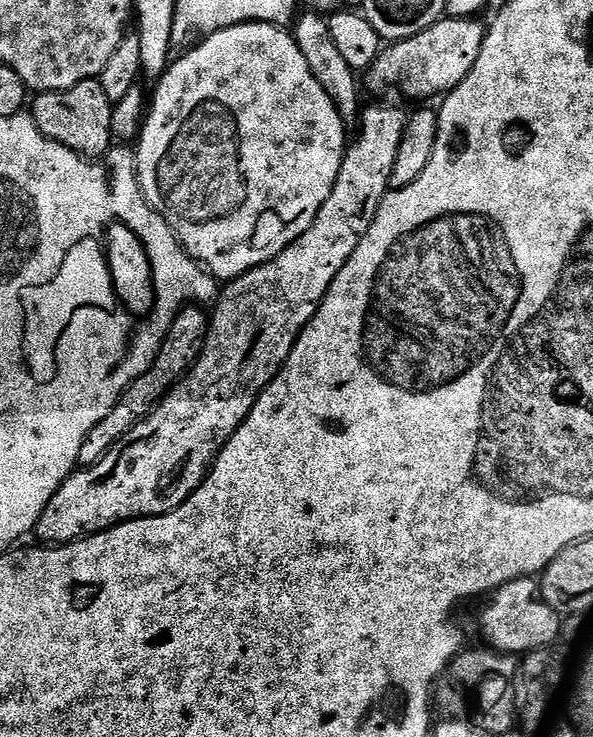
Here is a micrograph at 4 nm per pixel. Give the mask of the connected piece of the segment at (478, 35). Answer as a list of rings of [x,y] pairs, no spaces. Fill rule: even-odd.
[[[441,18],[426,30],[405,40],[389,43],[376,56],[376,61],[366,70],[368,88],[372,92],[388,92],[397,88],[404,96],[424,102],[427,96],[439,97],[457,88],[466,74],[474,70],[482,50],[485,21],[480,18]],[[440,92],[440,93],[439,93]]]

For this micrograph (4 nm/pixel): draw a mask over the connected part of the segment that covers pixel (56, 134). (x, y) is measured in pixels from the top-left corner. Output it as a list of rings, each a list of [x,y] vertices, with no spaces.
[[[99,79],[78,82],[70,90],[42,92],[30,104],[30,115],[38,130],[46,138],[66,146],[71,152],[77,152],[85,158],[107,157],[109,148],[113,147],[112,109],[113,101],[102,94]]]

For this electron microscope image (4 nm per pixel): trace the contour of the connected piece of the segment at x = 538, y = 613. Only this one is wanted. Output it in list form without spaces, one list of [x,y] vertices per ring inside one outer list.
[[[531,579],[511,580],[491,593],[488,605],[480,612],[480,632],[489,649],[497,653],[532,652],[553,639],[553,609],[540,599]]]

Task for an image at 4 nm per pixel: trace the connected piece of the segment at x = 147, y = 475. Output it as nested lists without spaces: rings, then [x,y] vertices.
[[[388,104],[366,108],[359,113],[360,129],[356,132],[356,141],[347,145],[334,190],[330,190],[330,198],[322,202],[312,227],[307,228],[272,260],[259,264],[257,268],[223,285],[214,301],[216,309],[208,316],[208,327],[198,355],[188,371],[169,388],[147,416],[137,421],[124,436],[113,441],[100,460],[81,467],[81,472],[73,471],[62,481],[36,519],[34,536],[40,539],[37,541],[48,546],[69,544],[72,540],[82,540],[95,532],[113,528],[116,524],[125,524],[128,520],[161,516],[183,504],[188,495],[204,481],[218,445],[231,438],[237,426],[248,417],[253,400],[284,365],[284,359],[290,354],[300,331],[312,321],[316,307],[324,301],[332,279],[354,254],[358,242],[372,225],[372,218],[381,200],[389,191],[388,178],[402,140],[406,112],[400,108],[391,108]]]

